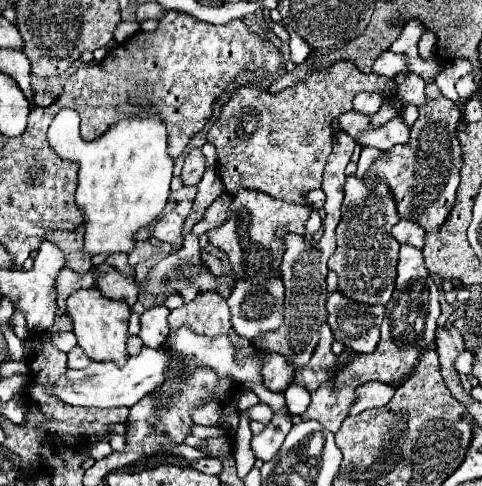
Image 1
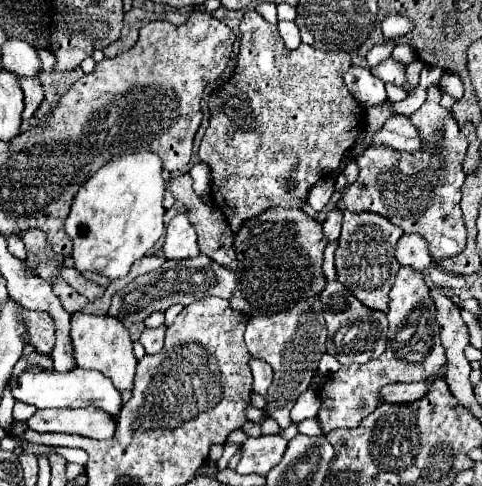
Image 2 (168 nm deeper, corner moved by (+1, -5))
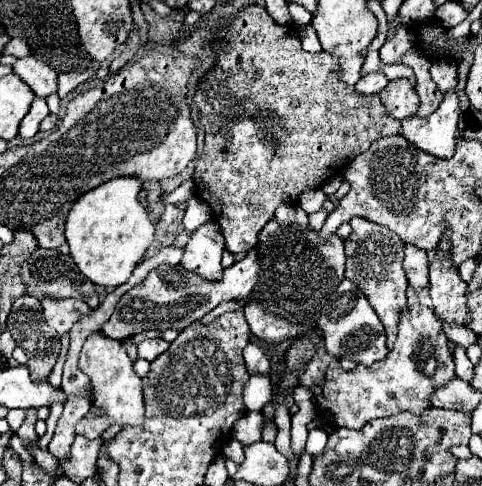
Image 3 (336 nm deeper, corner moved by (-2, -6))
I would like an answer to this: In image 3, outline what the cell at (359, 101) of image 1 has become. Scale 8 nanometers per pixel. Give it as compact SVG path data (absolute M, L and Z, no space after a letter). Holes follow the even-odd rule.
M375 71L375 73L363 75L363 77L357 81L357 85L355 85L355 87L357 87L357 91L359 91L359 93L371 95L371 93L379 93L387 83L389 83L389 79L387 79L383 73Z

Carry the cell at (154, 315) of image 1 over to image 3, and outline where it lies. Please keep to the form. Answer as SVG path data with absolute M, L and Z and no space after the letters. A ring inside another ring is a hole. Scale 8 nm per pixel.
M147 339L147 341L137 345L137 355L151 363L151 361L155 361L155 357L165 353L167 349L169 349L167 341L163 341L163 339Z

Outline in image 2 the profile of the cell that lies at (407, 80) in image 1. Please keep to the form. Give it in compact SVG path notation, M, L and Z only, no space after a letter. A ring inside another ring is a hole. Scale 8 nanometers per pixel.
M392 58L384 60L378 68L372 70L372 74L378 76L380 80L384 80L384 82L392 82L392 84L396 84L400 88L408 88L408 80L406 80L406 74L404 74L404 66L400 62L392 60Z

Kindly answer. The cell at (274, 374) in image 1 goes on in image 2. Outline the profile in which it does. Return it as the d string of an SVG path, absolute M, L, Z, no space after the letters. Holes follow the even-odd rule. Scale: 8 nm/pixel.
M250 360L250 368L252 368L252 376L254 376L254 384L252 384L252 390L260 396L266 398L266 392L268 392L268 386L272 384L272 366L268 366L264 360Z

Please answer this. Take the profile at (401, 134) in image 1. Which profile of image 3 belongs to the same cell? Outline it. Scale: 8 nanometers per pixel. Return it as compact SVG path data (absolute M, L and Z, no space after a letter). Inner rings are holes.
M447 91L443 93L443 101L439 109L421 119L421 117L407 117L401 121L401 135L411 141L415 147L431 153L433 157L451 159L455 153L457 141L457 119L459 119L459 103L457 93Z

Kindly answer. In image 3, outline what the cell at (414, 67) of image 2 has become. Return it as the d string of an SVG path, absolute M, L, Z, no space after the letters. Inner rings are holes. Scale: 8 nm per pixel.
M405 77L389 81L389 85L379 95L381 95L381 101L383 101L387 113L393 119L405 119L405 117L411 117L417 113L419 99L417 99L413 85Z

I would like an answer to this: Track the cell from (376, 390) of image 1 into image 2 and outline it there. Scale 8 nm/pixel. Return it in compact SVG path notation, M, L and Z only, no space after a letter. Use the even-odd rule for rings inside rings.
M414 382L414 384L388 384L382 386L380 400L388 404L402 404L402 402L414 402L416 398L422 398L428 390L428 382Z

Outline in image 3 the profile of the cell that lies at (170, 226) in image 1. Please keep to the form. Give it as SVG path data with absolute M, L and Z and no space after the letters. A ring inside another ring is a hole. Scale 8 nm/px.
M209 221L191 235L189 243L185 245L185 255L181 265L187 271L199 273L207 281L219 281L223 277L223 265L221 265L223 251L225 247L223 247L221 227L215 221Z

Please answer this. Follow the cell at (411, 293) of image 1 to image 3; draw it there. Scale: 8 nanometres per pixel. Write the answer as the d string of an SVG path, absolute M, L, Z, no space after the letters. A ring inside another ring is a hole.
M423 305L403 311L395 349L385 359L371 367L359 365L353 371L343 371L339 362L339 358L327 352L325 345L319 345L319 351L315 351L315 357L303 369L299 383L311 389L317 413L323 421L355 431L377 417L397 415L401 411L413 415L427 413L433 407L429 399L433 391L457 377L441 321Z

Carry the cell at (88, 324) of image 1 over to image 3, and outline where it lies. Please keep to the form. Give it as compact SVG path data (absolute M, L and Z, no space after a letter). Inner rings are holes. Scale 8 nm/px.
M91 333L83 343L79 369L91 379L93 407L77 423L75 427L77 435L83 435L87 439L99 439L103 431L107 431L113 423L121 427L143 425L143 383L141 383L141 377L133 371L133 361L125 353L125 347L121 341L107 339L101 333Z

